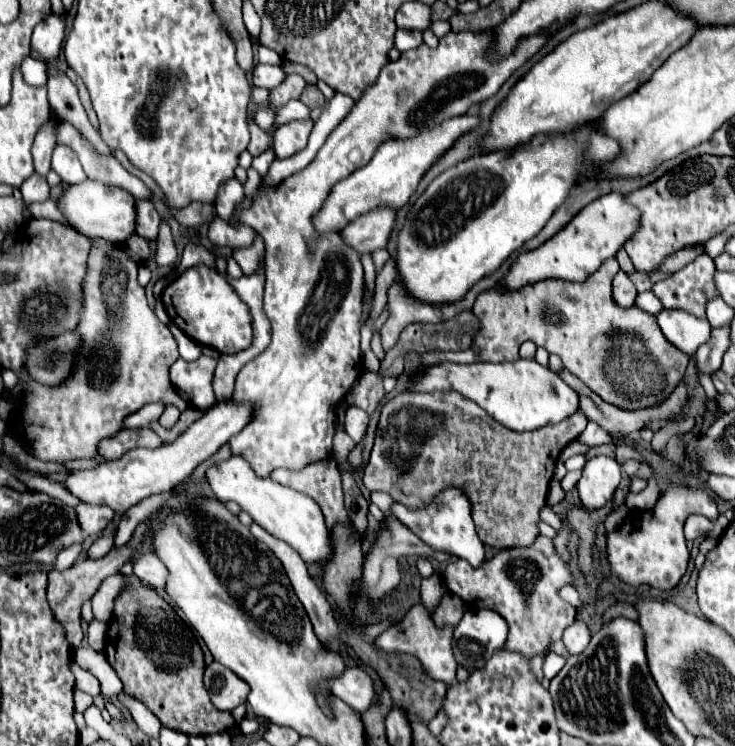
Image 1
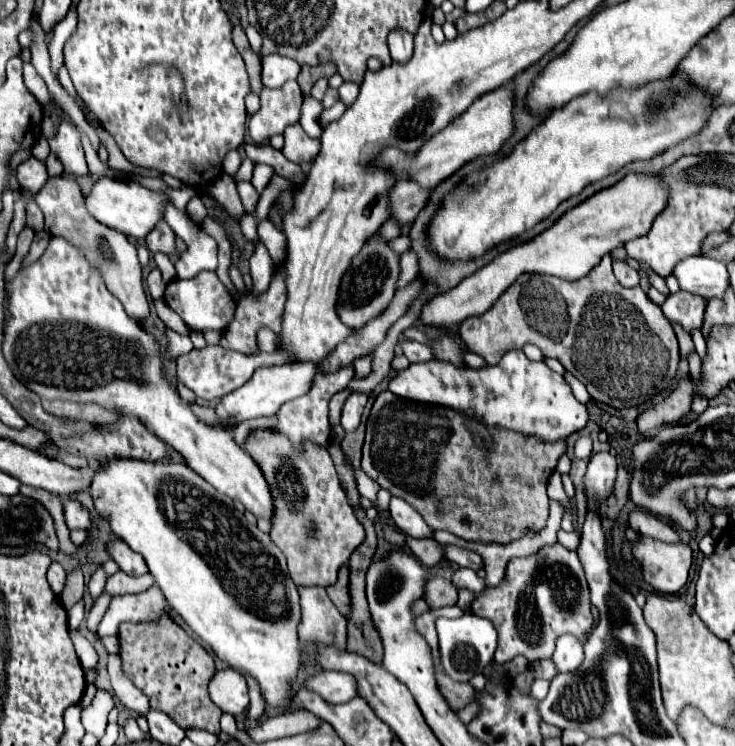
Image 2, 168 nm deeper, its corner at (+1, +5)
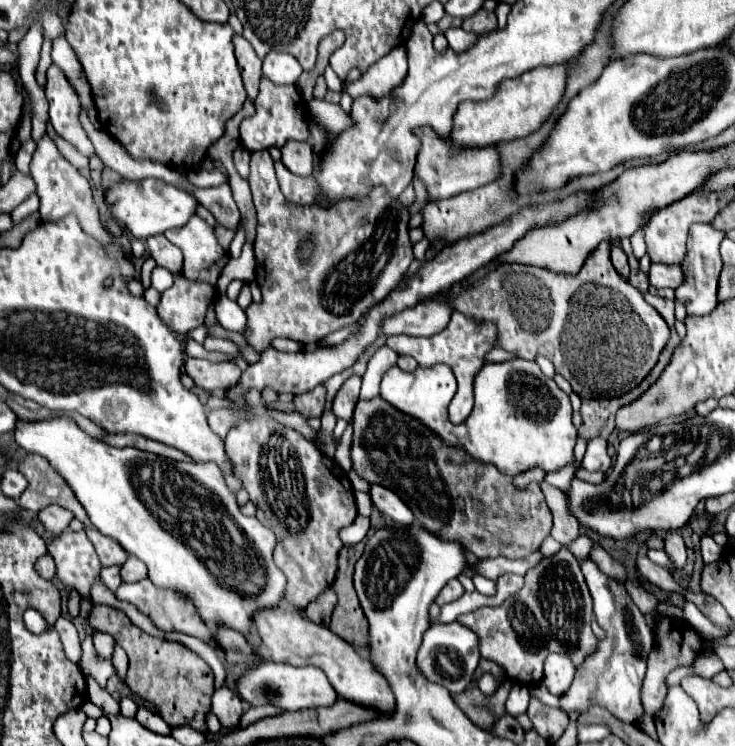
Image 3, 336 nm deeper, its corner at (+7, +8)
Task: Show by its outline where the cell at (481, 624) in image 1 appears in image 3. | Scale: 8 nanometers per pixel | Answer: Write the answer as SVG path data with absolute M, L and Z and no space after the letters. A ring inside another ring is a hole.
M451 622L451 624L433 624L425 636L417 654L417 664L427 680L445 686L449 692L463 692L473 680L473 672L479 664L479 636L471 628Z

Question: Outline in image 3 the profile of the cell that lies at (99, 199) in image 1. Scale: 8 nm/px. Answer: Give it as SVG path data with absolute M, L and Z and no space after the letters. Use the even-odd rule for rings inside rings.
M119 180L107 186L103 202L107 206L107 210L111 212L111 216L121 222L135 238L139 240L147 240L149 236L157 236L163 234L169 228L177 228L183 226L189 216L195 212L195 198L171 184L165 184L163 180Z

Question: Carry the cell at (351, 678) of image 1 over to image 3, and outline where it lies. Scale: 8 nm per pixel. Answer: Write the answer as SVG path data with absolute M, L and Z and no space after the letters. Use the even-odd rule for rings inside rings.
M265 662L257 670L251 670L247 676L243 676L239 680L239 696L245 698L251 706L271 702L283 710L331 706L339 698L335 688L331 688L331 682L323 674L323 670L315 666L295 668L291 664L277 664L277 662Z

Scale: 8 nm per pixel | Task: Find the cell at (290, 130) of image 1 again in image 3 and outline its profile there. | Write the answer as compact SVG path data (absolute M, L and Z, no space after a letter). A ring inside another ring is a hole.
M287 140L287 144L281 148L281 154L281 162L289 172L297 176L313 174L313 146L309 142Z

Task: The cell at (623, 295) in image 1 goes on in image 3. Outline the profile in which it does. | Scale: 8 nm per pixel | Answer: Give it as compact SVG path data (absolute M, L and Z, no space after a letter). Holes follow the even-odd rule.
M613 246L613 248L611 248L611 262L613 262L615 270L617 270L623 278L627 278L627 276L629 276L627 256L625 256L625 252L623 252L623 248L621 248L621 246Z

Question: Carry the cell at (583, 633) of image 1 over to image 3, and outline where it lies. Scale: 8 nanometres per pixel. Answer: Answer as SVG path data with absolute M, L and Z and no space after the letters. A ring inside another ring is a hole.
M553 652L553 654L547 656L545 676L543 676L541 682L549 688L551 694L561 696L571 686L573 676L575 676L575 666L573 666L573 662L567 654Z

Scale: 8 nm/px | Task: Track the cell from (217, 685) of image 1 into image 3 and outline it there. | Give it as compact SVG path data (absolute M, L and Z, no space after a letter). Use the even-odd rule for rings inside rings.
M221 686L213 692L213 708L211 712L219 718L223 728L231 730L239 724L239 718L243 714L243 702L241 698L227 686Z

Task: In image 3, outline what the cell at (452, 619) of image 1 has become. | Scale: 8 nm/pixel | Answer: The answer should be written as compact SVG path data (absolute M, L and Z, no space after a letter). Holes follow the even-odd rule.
M449 580L449 584L443 588L443 592L439 592L439 596L437 596L437 604L439 606L443 606L443 604L447 604L447 602L453 602L453 600L457 600L459 596L463 596L463 586L461 586L461 582L459 580Z

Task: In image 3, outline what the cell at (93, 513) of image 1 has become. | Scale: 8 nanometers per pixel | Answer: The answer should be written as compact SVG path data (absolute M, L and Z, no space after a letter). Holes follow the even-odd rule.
M51 504L49 508L45 508L45 510L39 512L39 520L45 524L47 530L51 530L55 534L61 534L63 530L67 530L67 526L69 526L69 522L73 518L75 518L73 512L65 510L65 508L57 506L57 504Z

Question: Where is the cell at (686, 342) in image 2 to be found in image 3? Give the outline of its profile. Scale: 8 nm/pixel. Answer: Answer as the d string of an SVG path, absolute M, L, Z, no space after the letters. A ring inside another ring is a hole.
M649 292L645 294L645 300L667 320L667 324L673 328L675 326L675 302L673 300L665 300L659 296L651 296Z

